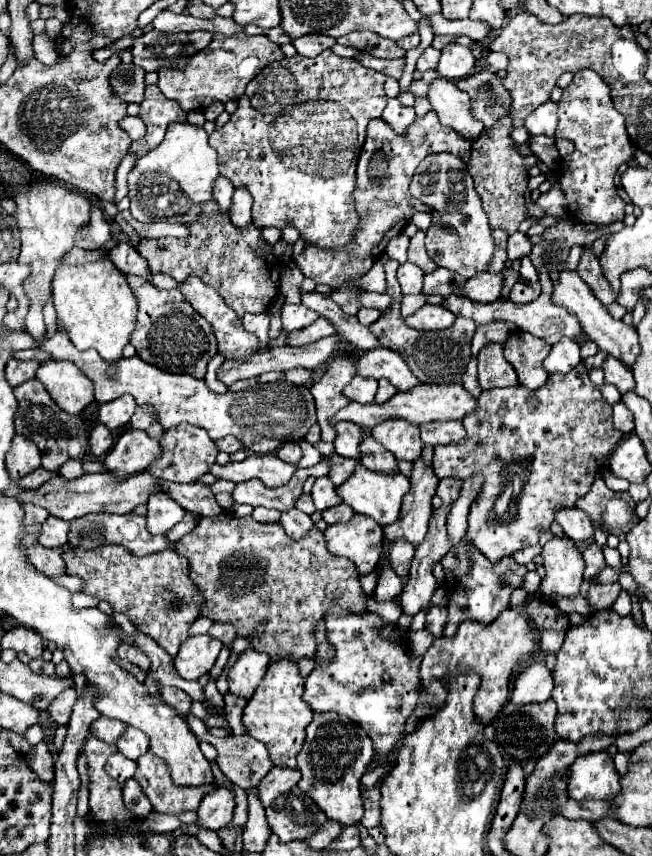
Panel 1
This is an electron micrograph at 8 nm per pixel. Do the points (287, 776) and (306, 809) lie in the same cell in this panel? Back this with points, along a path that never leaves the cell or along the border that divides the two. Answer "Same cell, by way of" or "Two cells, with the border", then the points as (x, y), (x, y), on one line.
Two cells, with the border (265, 807), (271, 806), (272, 802), (276, 801), (276, 798), (288, 793), (294, 786), (298, 785)

